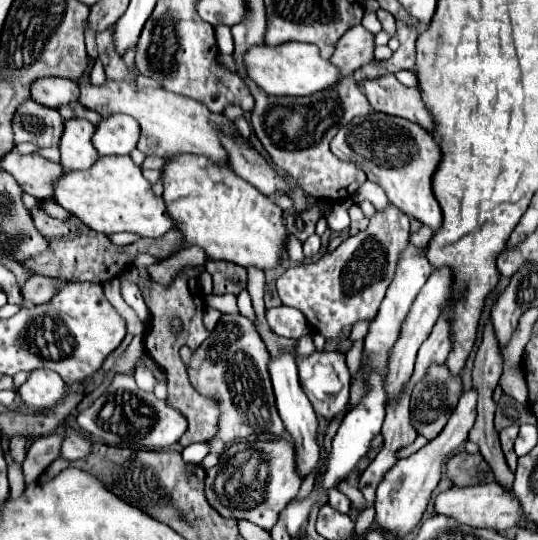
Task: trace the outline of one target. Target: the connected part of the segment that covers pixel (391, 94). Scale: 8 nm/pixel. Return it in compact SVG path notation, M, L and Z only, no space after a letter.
M391 73L377 79L365 79L363 91L375 111L409 119L431 131L433 121L419 97L419 91L401 85Z

